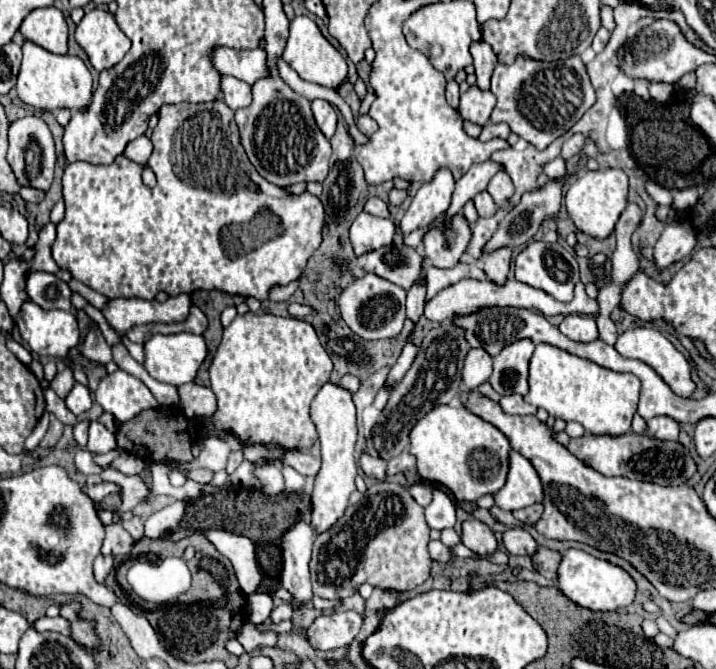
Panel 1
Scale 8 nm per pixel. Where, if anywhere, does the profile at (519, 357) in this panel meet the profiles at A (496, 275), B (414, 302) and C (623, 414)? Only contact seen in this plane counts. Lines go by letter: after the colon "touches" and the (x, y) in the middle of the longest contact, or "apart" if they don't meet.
A: apart
B: apart
C: touches (528, 370)

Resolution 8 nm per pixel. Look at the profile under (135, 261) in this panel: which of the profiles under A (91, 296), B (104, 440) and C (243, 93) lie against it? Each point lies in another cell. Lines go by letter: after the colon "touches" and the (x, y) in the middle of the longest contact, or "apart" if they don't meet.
A: touches (91, 288)
B: apart
C: touches (226, 103)

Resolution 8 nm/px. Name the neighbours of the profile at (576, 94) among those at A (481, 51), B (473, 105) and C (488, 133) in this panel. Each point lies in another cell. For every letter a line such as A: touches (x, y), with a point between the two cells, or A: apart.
A: touches (492, 75)
B: touches (495, 103)
C: touches (503, 122)

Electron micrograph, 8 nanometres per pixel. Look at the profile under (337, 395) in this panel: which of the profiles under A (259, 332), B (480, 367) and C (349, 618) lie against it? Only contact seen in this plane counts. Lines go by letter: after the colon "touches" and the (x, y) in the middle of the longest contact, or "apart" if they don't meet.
A: touches (310, 414)
B: apart
C: apart

